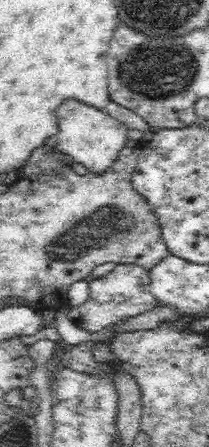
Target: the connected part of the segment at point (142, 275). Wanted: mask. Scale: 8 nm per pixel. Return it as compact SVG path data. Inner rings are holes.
M117 264L112 271L89 283L89 299L71 309L70 313L79 327L95 333L105 331L129 316L139 315L159 305L151 293L147 269L137 264Z

